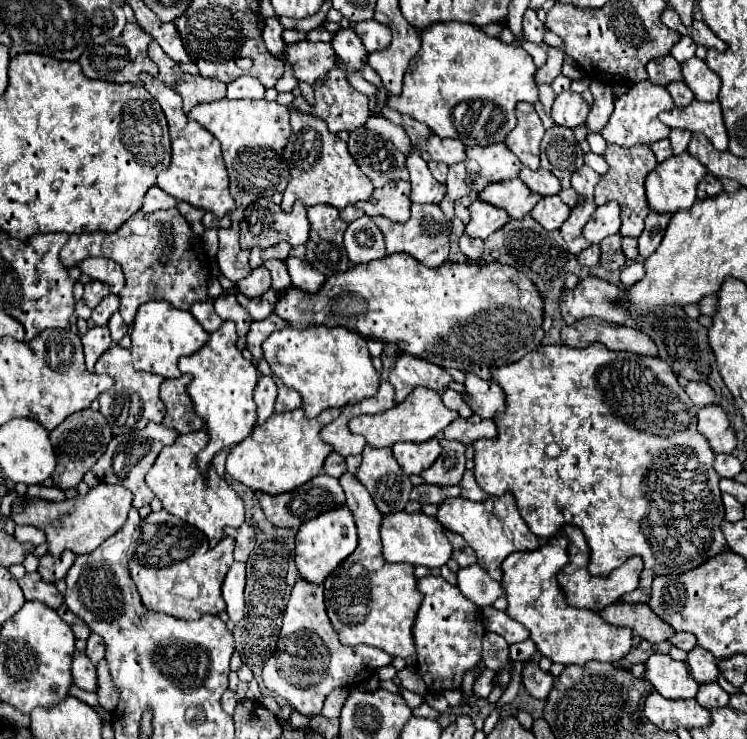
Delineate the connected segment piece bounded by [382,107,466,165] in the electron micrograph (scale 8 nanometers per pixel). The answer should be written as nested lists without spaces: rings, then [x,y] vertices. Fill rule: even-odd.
[[[382,109],[382,115],[404,127],[412,145],[420,151],[424,161],[442,161],[446,165],[456,165],[460,161],[464,161],[466,153],[464,153],[464,145],[458,139],[440,139],[438,135],[434,135],[428,127],[424,127],[422,123],[414,121],[412,117],[402,117],[398,113],[394,113],[394,109]]]

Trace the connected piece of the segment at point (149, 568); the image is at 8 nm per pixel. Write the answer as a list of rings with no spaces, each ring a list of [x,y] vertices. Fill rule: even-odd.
[[[162,509],[142,519],[134,531],[128,567],[142,603],[148,609],[192,621],[204,613],[218,615],[226,609],[220,587],[230,565],[234,563],[232,549],[232,537],[224,537],[214,549],[210,549],[208,539],[200,529]],[[184,583],[190,583],[190,587]]]

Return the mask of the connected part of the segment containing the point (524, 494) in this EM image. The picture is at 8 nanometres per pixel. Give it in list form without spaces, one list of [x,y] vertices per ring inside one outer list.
[[[592,343],[584,349],[568,347],[568,345],[542,345],[522,357],[516,363],[492,367],[492,381],[504,389],[506,409],[494,417],[498,435],[494,439],[478,439],[472,443],[474,447],[474,475],[482,489],[490,495],[512,493],[518,505],[522,519],[528,523],[534,535],[554,537],[554,533],[564,525],[576,525],[582,529],[586,543],[590,547],[590,573],[592,575],[608,575],[612,569],[622,565],[630,555],[640,555],[644,559],[644,567],[652,569],[654,575],[666,573],[682,573],[686,569],[698,567],[702,561],[718,555],[718,551],[726,549],[724,535],[720,531],[720,523],[724,521],[724,503],[718,489],[720,477],[716,475],[712,463],[714,453],[708,449],[708,441],[696,431],[696,409],[686,391],[678,385],[676,375],[670,365],[660,357],[646,357],[634,353],[616,353],[608,351],[602,343]]]

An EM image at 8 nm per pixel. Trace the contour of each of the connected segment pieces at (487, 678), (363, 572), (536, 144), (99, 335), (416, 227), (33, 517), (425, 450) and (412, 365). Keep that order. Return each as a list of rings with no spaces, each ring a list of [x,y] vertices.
[[[486,669],[478,679],[476,679],[476,683],[474,683],[474,687],[472,687],[472,691],[474,691],[474,697],[488,697],[490,695],[490,691],[492,691],[492,677],[494,677],[494,673],[490,671],[490,669]]]
[[[344,473],[340,485],[346,493],[348,509],[354,515],[358,527],[358,549],[334,571],[324,583],[326,611],[338,639],[346,647],[370,645],[386,651],[392,657],[410,657],[416,653],[412,627],[422,603],[422,593],[416,589],[414,567],[406,563],[386,563],[382,561],[382,543],[380,543],[380,521],[382,513],[376,509],[366,487],[352,475]]]
[[[532,103],[516,105],[516,127],[506,135],[506,145],[528,169],[540,167],[540,141],[544,137],[542,121],[536,115]]]
[[[92,327],[82,335],[82,345],[84,345],[84,355],[86,355],[86,367],[94,371],[94,363],[98,357],[112,345],[110,331],[108,327]]]
[[[412,205],[412,215],[406,223],[394,223],[386,217],[372,217],[372,221],[378,225],[378,229],[384,235],[388,255],[408,253],[428,267],[438,267],[448,259],[448,251],[450,251],[448,227],[446,227],[446,217],[438,205]]]
[[[98,483],[86,495],[64,499],[60,503],[26,499],[26,495],[22,495],[20,499],[24,501],[24,509],[20,513],[12,511],[12,521],[16,525],[32,525],[42,529],[46,533],[50,555],[58,555],[64,549],[70,549],[76,555],[90,553],[124,525],[128,511],[132,507],[132,493],[126,491],[126,487],[112,485],[112,483]]]
[[[434,437],[424,443],[396,443],[392,451],[408,475],[418,475],[422,469],[428,469],[436,461],[436,457],[442,453],[442,447]]]
[[[400,355],[390,369],[390,385],[394,387],[394,401],[400,403],[414,387],[424,385],[428,389],[442,389],[452,381],[452,377],[438,365],[430,365],[430,361],[422,361],[418,357]]]

